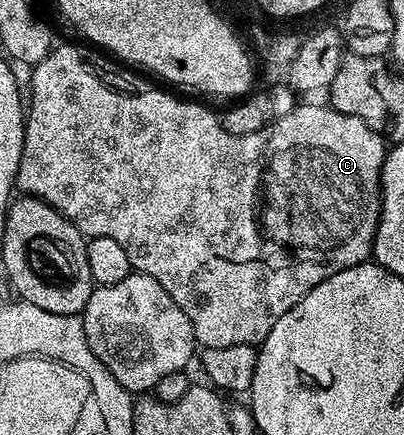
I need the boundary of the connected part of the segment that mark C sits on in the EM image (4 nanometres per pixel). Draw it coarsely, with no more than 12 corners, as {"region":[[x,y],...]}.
{"region":[[59,42],[17,190],[260,345],[371,258],[388,143],[233,135]]}

